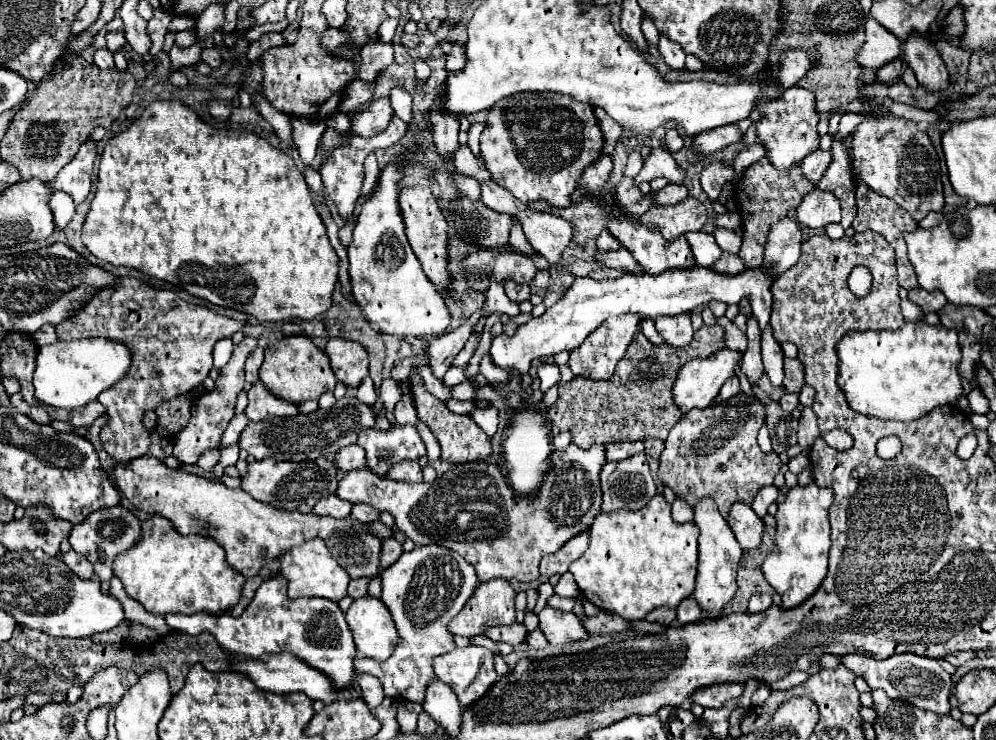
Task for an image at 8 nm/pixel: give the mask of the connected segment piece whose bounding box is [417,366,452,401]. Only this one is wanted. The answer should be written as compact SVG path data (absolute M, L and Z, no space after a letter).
M417 366L417 372L423 378L424 386L431 394L443 401L452 397L451 388L447 388L443 381L435 378L427 366Z

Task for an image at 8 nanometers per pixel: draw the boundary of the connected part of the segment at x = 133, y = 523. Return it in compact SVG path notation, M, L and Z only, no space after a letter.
M111 506L107 510L95 510L95 514L89 514L79 526L73 526L69 534L69 544L75 552L83 554L93 566L95 566L95 576L99 580L109 582L113 578L113 560L135 546L143 536L141 530L141 520L133 508L125 506Z

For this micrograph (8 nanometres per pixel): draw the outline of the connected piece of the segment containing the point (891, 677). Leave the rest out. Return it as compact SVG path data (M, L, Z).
M847 654L841 658L843 666L853 670L853 674L859 674L865 678L871 690L881 688L887 692L889 698L901 698L911 702L913 706L919 706L923 710L931 710L937 714L949 714L949 692L953 688L953 676L941 668L937 660L931 660L927 656L917 654L895 654L885 660L875 660L871 656L863 654Z

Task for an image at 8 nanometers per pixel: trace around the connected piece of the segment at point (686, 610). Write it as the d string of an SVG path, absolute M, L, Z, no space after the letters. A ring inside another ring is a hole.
M688 597L676 609L677 617L681 625L699 622L701 620L701 610L695 604L693 597Z

